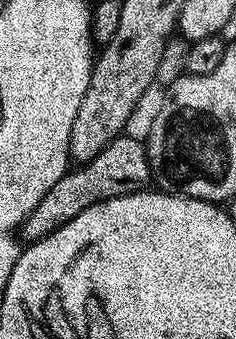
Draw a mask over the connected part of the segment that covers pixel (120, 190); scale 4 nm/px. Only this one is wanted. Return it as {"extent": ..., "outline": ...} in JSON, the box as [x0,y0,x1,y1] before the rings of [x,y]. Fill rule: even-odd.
{"extent":[27,134,151,241],"outline":[[[122,134],[113,139],[109,145],[95,158],[91,158],[87,163],[74,167],[66,171],[55,186],[47,192],[43,202],[33,211],[32,216],[27,221],[30,241],[41,240],[47,234],[51,234],[59,226],[71,222],[87,206],[95,206],[104,200],[110,200],[116,196],[126,196],[132,192],[138,192],[149,180],[149,168],[151,169],[151,159],[146,145],[141,144],[130,134]],[[74,171],[74,172],[73,172]]]}

